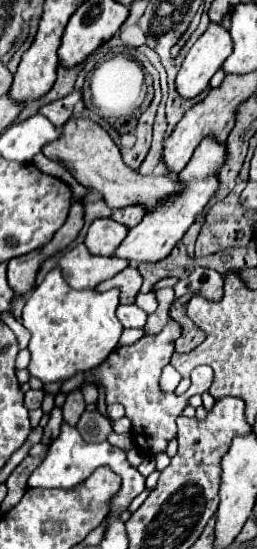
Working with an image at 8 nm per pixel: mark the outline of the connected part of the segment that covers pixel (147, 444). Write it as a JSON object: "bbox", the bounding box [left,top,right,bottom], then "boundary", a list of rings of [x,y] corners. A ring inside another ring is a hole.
{"bbox":[84,320,213,454],"boundary":[[[168,320],[164,330],[156,336],[144,336],[130,346],[118,346],[106,362],[96,370],[96,374],[86,372],[84,382],[98,382],[106,388],[106,400],[118,402],[126,408],[126,416],[132,420],[132,436],[134,444],[144,450],[146,454],[154,454],[166,450],[166,444],[176,436],[176,416],[182,414],[190,396],[203,394],[210,388],[213,381],[213,370],[207,365],[195,368],[191,373],[191,385],[186,394],[164,394],[160,392],[159,380],[163,368],[170,363],[175,353],[175,342],[178,338],[178,324]],[[146,362],[146,372],[144,372]]]}

